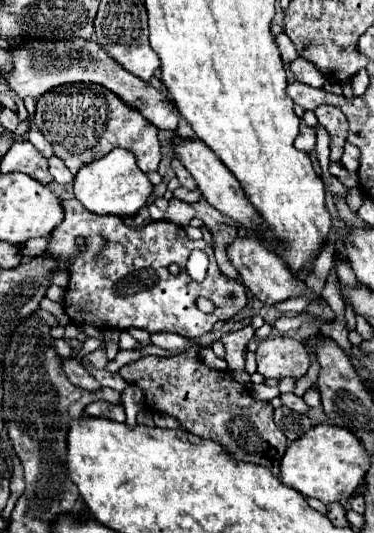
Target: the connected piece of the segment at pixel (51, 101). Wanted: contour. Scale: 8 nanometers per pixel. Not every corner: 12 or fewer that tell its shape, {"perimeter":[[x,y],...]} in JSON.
{"perimeter":[[106,88],[38,100],[34,124],[74,176],[114,148],[146,174],[158,128]]}

